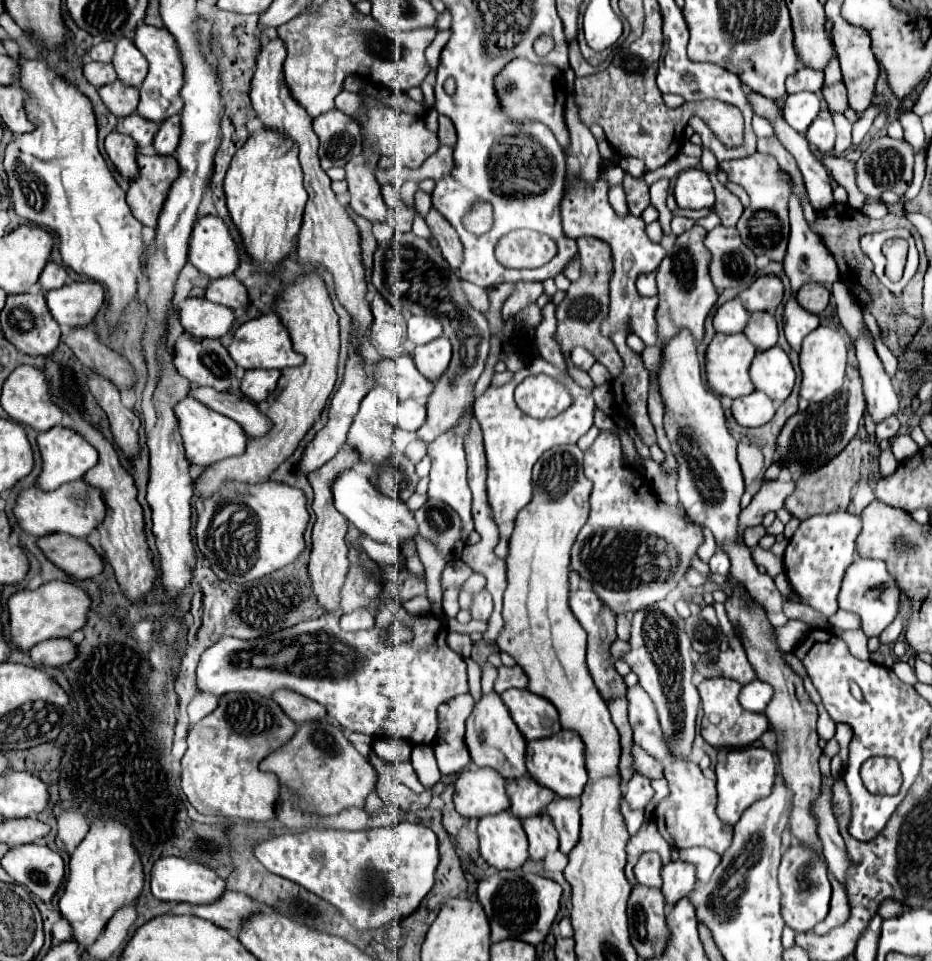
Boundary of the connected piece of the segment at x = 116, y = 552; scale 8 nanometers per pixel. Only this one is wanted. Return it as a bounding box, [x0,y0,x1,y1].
[73,423,157,601]

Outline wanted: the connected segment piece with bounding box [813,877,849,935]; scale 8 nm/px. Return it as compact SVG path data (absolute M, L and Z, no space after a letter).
M831 877L829 881L831 881L831 887L833 887L829 915L827 915L825 921L821 921L821 923L813 929L813 931L819 933L819 935L825 935L825 933L831 931L833 927L843 925L843 923L849 919L849 903L847 903L847 893L845 893L845 889L843 889L841 883L835 881L833 877Z

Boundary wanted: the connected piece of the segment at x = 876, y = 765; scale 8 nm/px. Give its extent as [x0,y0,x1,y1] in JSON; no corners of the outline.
[861,757,901,795]

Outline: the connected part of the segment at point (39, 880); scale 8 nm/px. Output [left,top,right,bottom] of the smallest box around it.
[1,843,65,903]

